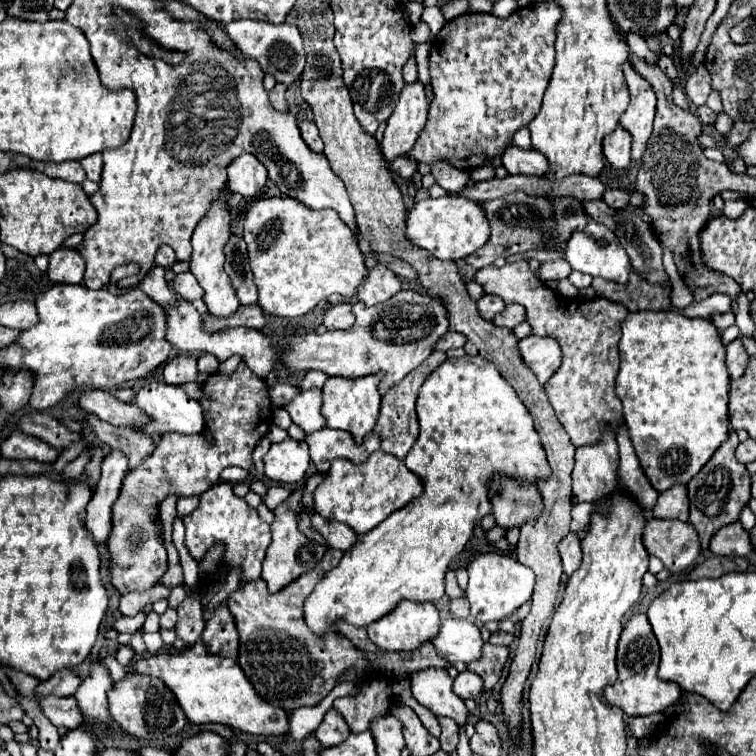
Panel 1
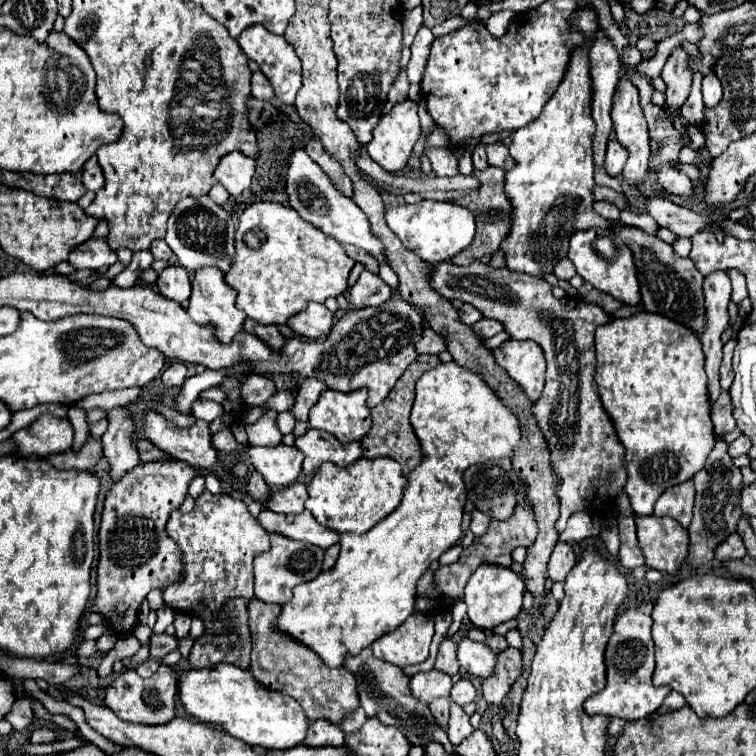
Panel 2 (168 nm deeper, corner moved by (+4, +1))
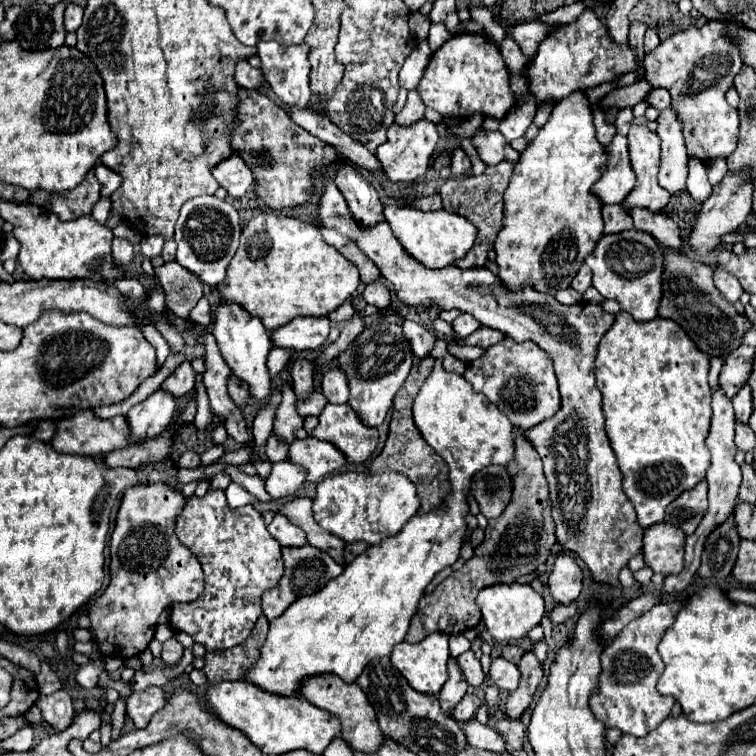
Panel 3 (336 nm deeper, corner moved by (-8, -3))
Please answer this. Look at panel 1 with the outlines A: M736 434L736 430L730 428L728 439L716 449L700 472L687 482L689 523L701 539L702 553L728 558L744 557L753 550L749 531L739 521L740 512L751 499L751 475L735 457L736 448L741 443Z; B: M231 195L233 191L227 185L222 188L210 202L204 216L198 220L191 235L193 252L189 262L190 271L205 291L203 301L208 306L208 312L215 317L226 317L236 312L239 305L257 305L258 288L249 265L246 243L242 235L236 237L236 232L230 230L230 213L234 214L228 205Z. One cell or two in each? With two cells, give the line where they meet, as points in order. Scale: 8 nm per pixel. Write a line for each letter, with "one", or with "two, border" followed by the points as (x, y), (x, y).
A: two, border (738, 520), (725, 524), (710, 538), (708, 541), (708, 552)
B: two, border (232, 231), (223, 249), (224, 264), (222, 266), (240, 304)

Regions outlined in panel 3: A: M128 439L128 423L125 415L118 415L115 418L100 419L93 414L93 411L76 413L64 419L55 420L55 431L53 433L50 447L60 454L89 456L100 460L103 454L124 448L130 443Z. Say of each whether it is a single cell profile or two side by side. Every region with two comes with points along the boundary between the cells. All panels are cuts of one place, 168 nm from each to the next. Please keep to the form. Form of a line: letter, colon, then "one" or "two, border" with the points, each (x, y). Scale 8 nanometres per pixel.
A: one

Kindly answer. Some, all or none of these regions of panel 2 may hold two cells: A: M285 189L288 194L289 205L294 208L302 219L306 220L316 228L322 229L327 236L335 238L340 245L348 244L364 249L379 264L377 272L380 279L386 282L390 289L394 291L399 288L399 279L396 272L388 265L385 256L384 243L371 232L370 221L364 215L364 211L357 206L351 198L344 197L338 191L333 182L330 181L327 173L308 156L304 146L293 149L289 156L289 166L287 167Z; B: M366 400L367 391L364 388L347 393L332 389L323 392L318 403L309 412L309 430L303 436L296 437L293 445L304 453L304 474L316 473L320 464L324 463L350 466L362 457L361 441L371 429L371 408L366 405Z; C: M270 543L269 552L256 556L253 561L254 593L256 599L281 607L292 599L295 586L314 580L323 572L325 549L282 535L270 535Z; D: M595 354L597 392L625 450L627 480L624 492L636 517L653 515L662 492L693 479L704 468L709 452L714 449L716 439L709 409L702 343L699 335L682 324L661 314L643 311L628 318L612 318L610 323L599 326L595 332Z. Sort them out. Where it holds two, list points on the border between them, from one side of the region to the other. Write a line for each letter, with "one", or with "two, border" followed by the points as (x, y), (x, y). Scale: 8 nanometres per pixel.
A: one
B: two, border (309, 428), (328, 431), (341, 443), (349, 441), (360, 443)
C: one
D: one

